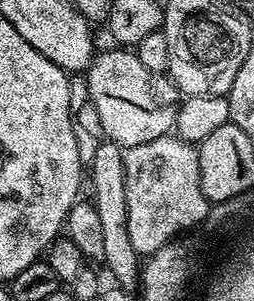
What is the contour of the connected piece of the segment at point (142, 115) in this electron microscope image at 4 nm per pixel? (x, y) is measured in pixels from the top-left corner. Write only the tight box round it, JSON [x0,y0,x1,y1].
[85,46,181,150]

